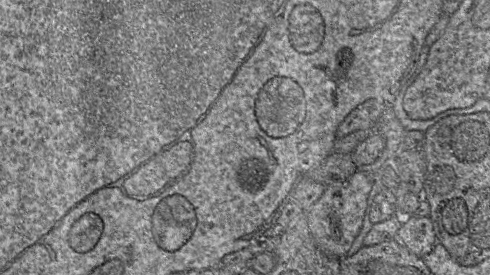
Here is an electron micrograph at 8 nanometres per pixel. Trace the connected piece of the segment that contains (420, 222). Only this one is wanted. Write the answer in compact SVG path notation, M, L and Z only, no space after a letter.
M415 215L403 218L404 223L399 228L395 239L420 258L429 254L437 243L432 220L429 217Z

